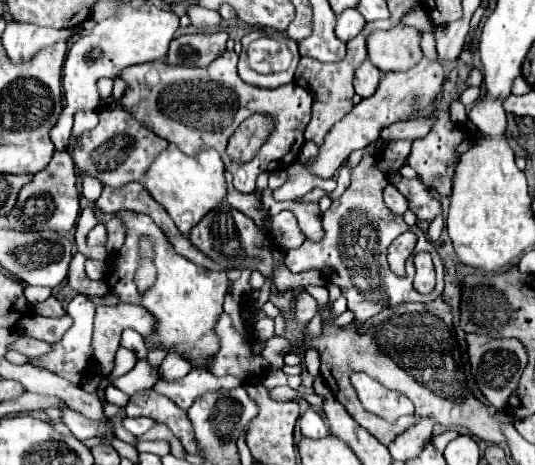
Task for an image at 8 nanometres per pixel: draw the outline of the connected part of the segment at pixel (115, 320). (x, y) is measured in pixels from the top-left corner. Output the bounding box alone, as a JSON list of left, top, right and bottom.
[92,304,156,376]

